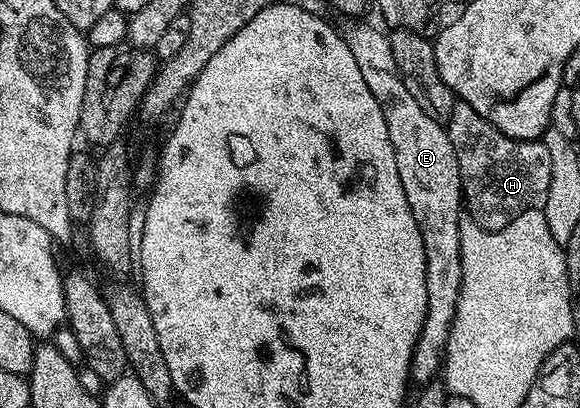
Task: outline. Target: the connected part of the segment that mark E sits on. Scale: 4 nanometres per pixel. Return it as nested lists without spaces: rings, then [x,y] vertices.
[[[348,19],[343,22],[342,36],[346,47],[354,54],[358,62],[358,71],[362,71],[362,80],[374,99],[378,99],[378,107],[382,107],[382,119],[386,119],[386,131],[390,131],[390,147],[394,147],[394,159],[398,159],[398,179],[402,179],[402,187],[406,191],[406,203],[410,203],[410,211],[414,215],[414,223],[418,223],[418,231],[422,235],[422,247],[426,251],[426,319],[422,323],[422,331],[418,335],[418,343],[414,343],[412,371],[410,374],[417,386],[423,387],[441,372],[444,363],[446,343],[450,339],[450,327],[454,319],[454,311],[458,303],[458,295],[462,287],[462,257],[459,255],[459,233],[462,222],[462,190],[460,172],[458,171],[458,155],[454,155],[454,143],[450,143],[447,128],[441,122],[430,119],[417,101],[406,91],[402,79],[396,74],[394,51],[390,51],[390,39],[383,28],[375,29],[372,25],[363,25],[360,19]]]

